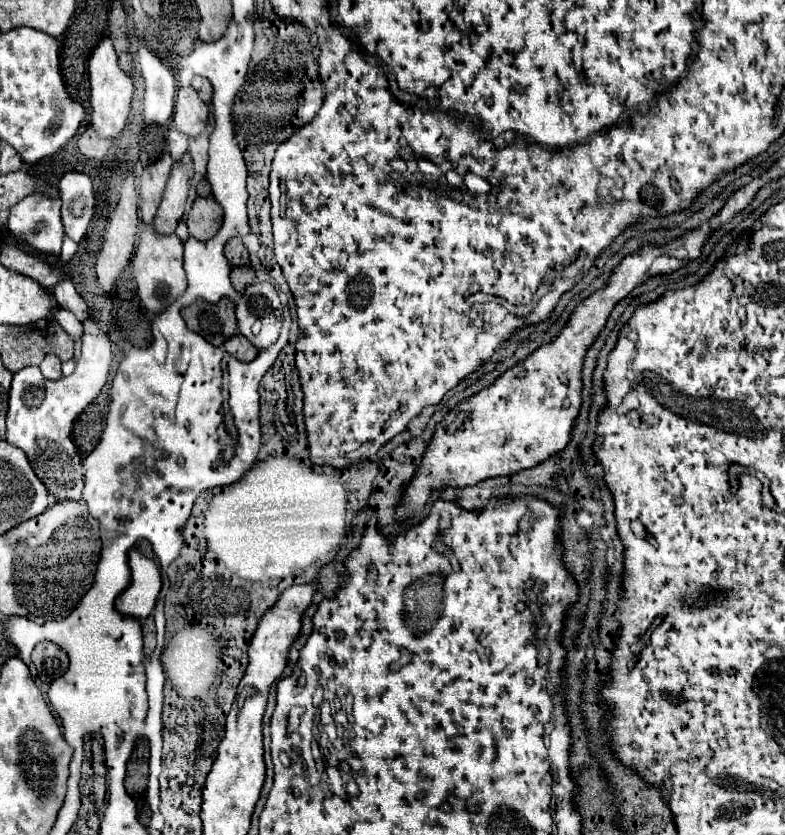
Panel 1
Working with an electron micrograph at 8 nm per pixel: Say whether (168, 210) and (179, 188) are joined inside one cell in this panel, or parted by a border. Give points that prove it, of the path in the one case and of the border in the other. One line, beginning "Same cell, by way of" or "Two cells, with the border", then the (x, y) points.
Same cell, by way of (174, 199)

